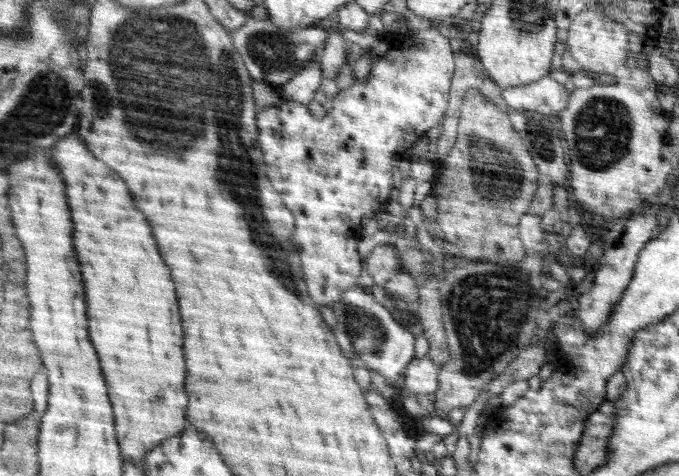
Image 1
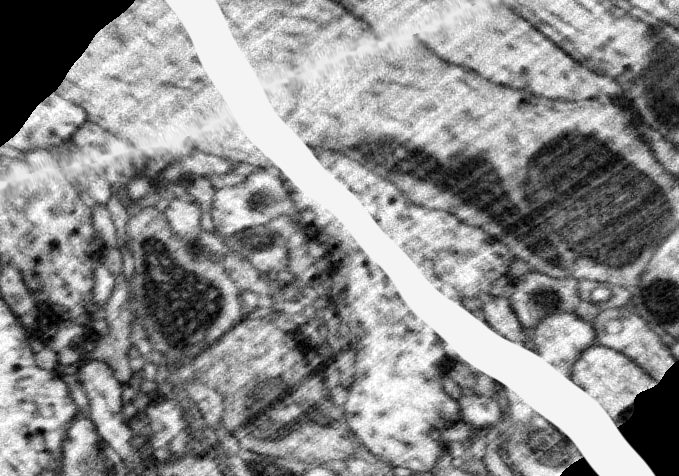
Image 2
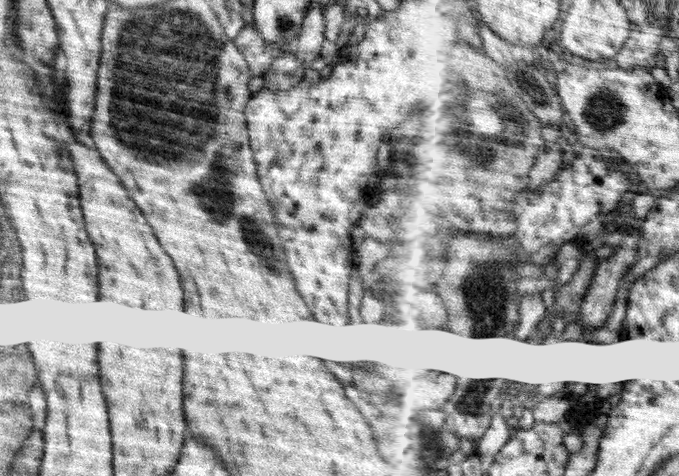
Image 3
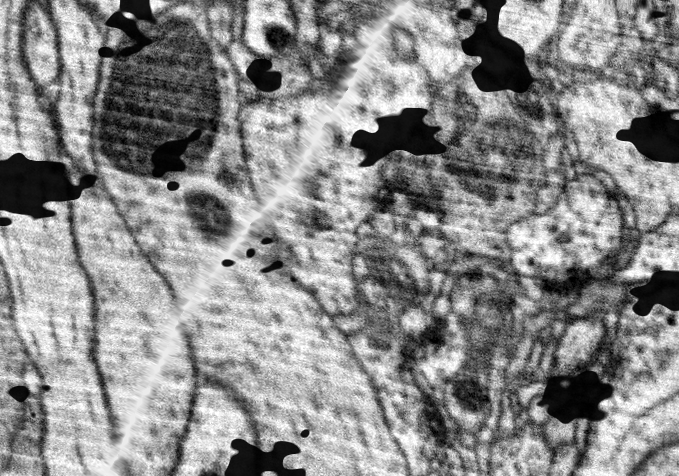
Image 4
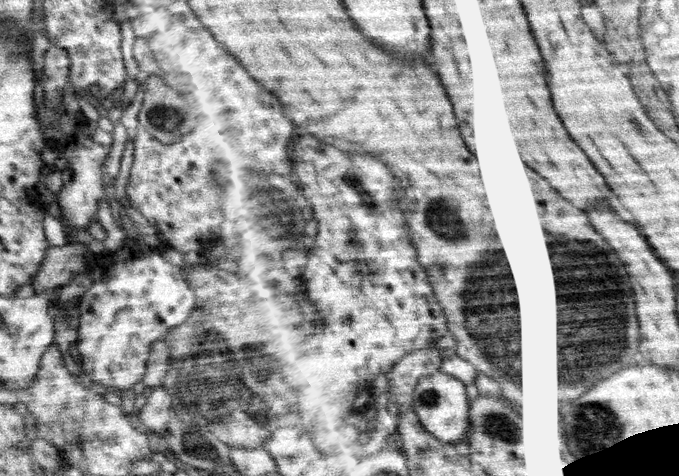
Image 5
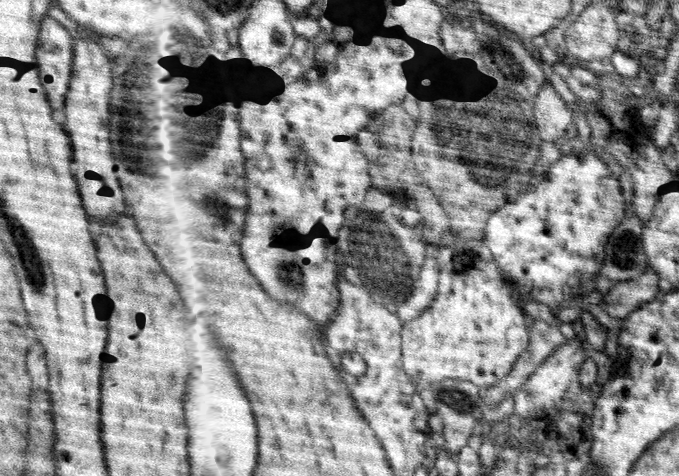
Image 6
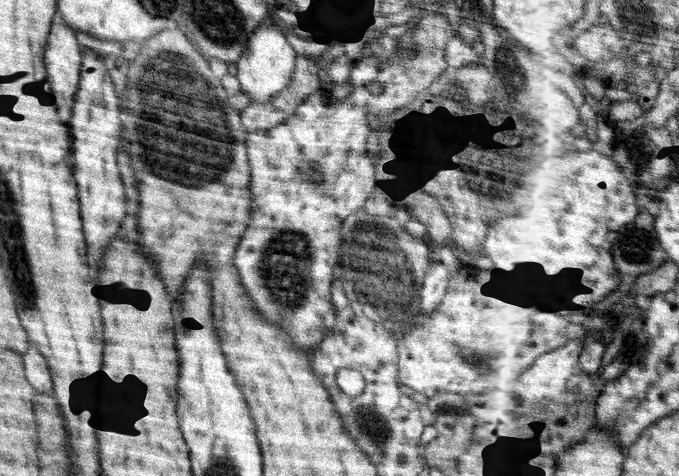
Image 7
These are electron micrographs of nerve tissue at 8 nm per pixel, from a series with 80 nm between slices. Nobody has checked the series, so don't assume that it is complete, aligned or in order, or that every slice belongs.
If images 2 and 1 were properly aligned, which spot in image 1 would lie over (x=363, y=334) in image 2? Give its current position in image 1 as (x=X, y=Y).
(x=382, y=153)

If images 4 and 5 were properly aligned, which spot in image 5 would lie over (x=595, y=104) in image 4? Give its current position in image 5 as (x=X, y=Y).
(x=121, y=452)

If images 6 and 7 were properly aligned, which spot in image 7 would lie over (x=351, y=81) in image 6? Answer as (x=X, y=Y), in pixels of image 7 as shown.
(x=360, y=98)

